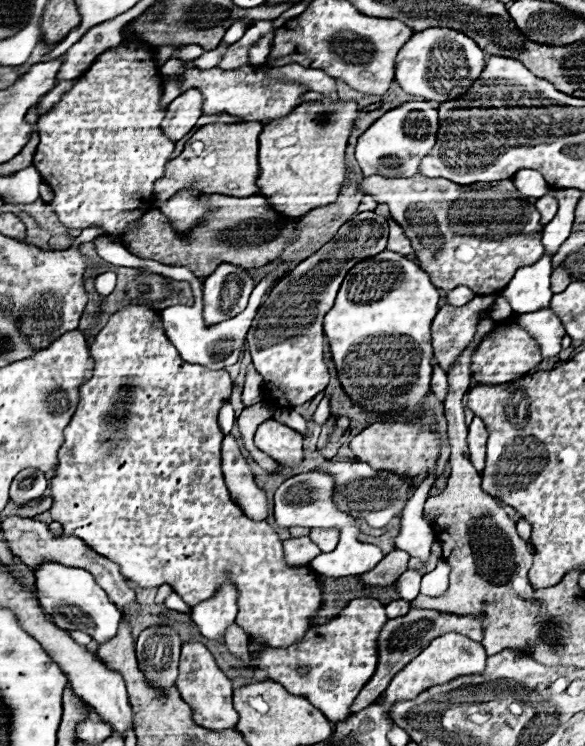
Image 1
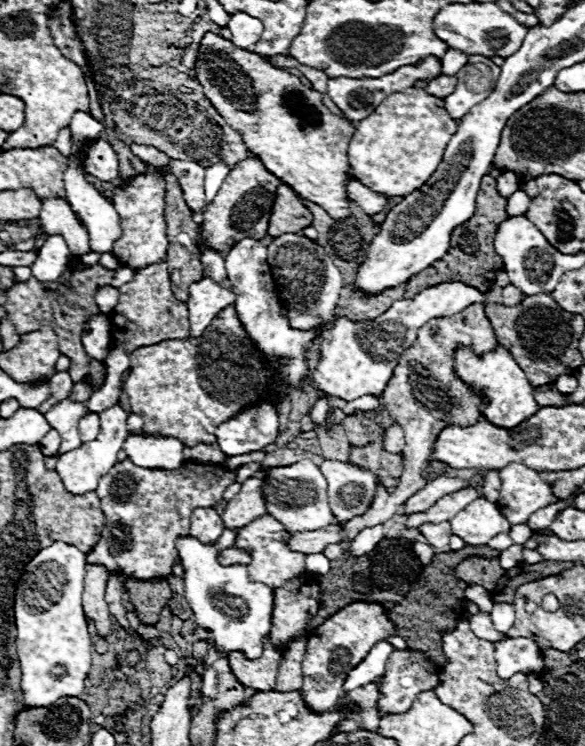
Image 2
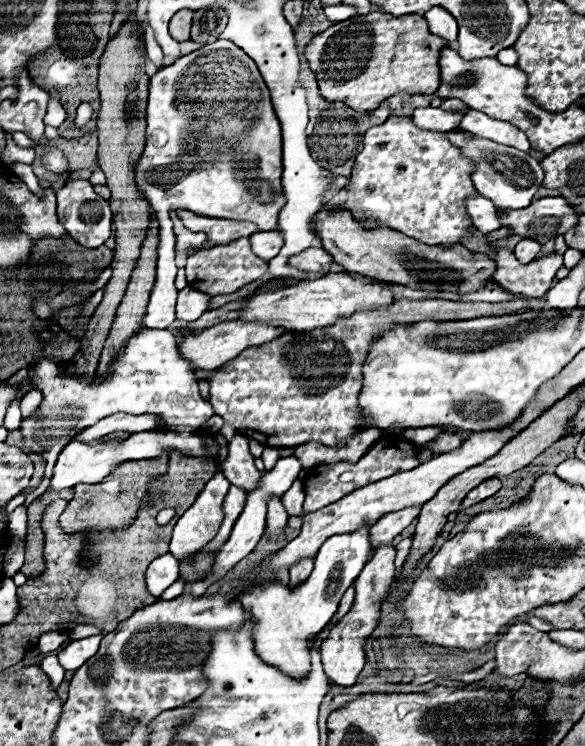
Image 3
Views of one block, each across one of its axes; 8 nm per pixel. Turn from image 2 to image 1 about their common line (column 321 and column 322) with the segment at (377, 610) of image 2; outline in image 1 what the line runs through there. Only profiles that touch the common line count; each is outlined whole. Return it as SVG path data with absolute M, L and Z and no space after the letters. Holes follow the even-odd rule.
M356 598L328 624L312 626L296 648L260 648L252 656L270 680L280 682L292 694L308 698L334 726L338 726L348 720L354 698L374 674L378 662L378 630L386 620L384 604L376 598Z

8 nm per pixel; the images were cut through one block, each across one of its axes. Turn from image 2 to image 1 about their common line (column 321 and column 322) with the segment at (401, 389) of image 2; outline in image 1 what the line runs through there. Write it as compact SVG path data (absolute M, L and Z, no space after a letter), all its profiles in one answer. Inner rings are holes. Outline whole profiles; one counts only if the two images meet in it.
M312 528L308 536L322 552L332 552L338 544L338 530L334 528Z

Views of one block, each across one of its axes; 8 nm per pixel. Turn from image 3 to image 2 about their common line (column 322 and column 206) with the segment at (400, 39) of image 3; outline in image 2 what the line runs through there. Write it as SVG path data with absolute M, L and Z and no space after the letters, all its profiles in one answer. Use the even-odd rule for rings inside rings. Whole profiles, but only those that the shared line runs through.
M206 32L200 42L196 58L196 80L202 84L204 96L214 104L218 114L226 118L226 122L242 136L242 142L250 148L250 152L254 152L274 176L294 188L302 198L322 206L332 218L350 216L346 196L346 174L350 170L348 142L356 128L348 120L332 114L322 104L320 92L304 86L294 74L274 68L256 52L236 48L230 40L212 32Z

